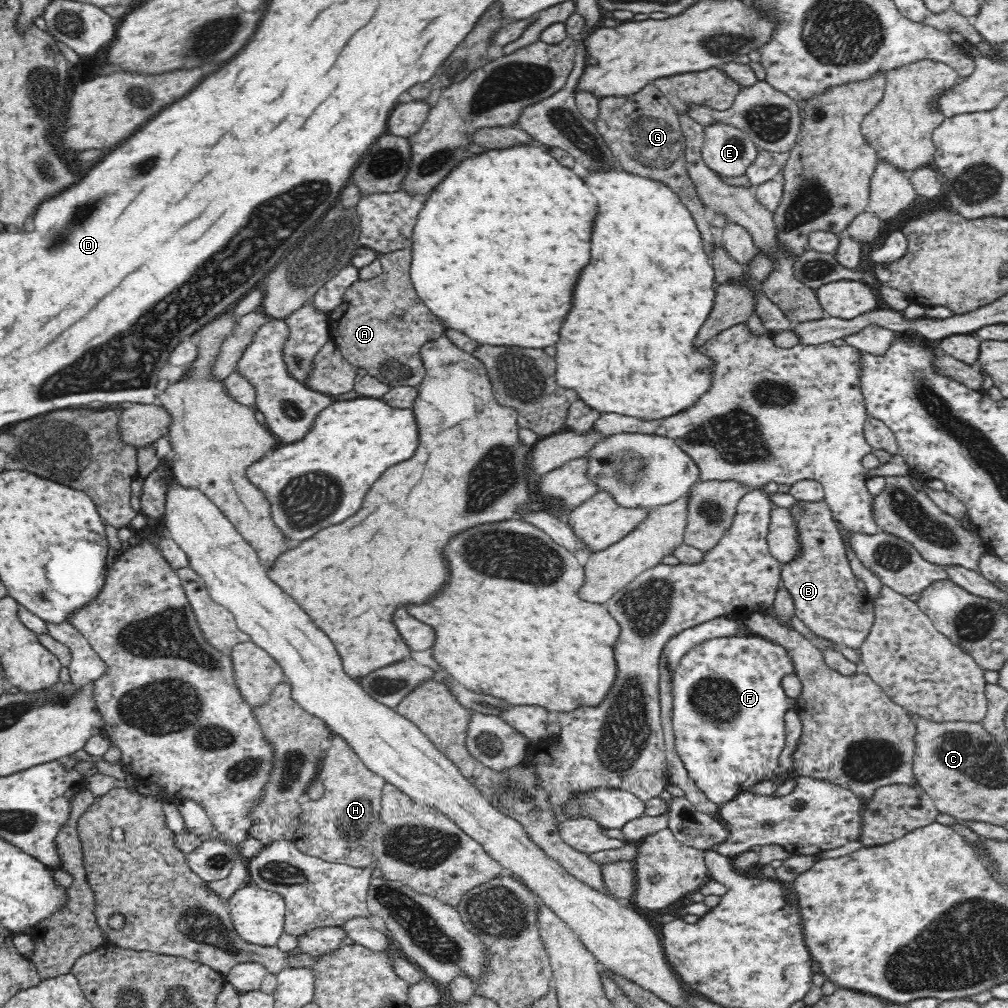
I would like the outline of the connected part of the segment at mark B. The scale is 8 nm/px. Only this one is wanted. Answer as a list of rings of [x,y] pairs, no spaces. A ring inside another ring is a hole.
[[[797,500],[794,506],[790,506],[789,510],[794,523],[796,523],[800,552],[798,552],[798,556],[794,560],[782,564],[782,587],[776,594],[774,606],[768,616],[776,619],[776,622],[780,623],[780,626],[786,627],[786,629],[793,629],[793,619],[796,616],[808,628],[812,629],[816,635],[843,646],[858,649],[875,622],[874,599],[867,592],[863,592],[856,587],[857,578],[853,575],[852,569],[850,569],[842,538],[838,533],[839,522],[836,521],[834,512],[832,512],[826,500],[816,502]]]

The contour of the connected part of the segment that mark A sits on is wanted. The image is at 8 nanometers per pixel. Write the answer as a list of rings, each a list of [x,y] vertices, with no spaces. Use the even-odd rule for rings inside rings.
[[[404,247],[400,250],[388,251],[386,254],[378,253],[378,257],[382,259],[383,272],[380,276],[362,282],[358,280],[346,290],[344,294],[344,302],[332,310],[327,315],[328,324],[330,327],[331,340],[342,351],[344,358],[352,363],[357,368],[365,368],[367,374],[370,374],[380,380],[382,383],[387,384],[390,388],[399,386],[418,386],[425,377],[425,368],[422,364],[419,350],[426,342],[430,340],[445,336],[444,326],[438,322],[438,318],[434,313],[423,303],[423,300],[418,296],[416,289],[410,277],[410,261],[411,249]],[[398,310],[402,312],[412,312],[418,316],[422,316],[420,322],[410,322],[408,324],[408,334],[396,334],[394,324],[388,324]]]

